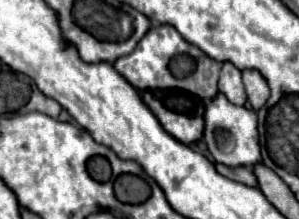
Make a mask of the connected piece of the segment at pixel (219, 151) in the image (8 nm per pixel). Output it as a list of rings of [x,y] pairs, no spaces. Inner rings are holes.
[[[218,94],[208,106],[206,106],[206,132],[204,132],[204,140],[208,144],[210,154],[214,156],[214,160],[218,164],[224,164],[228,168],[238,168],[238,166],[248,166],[254,168],[256,164],[262,162],[262,154],[260,154],[260,142],[258,142],[258,124],[256,124],[256,112],[248,110],[244,106],[236,106],[230,104],[226,100],[226,96]],[[216,130],[222,130],[224,136],[228,138],[230,146],[218,146],[216,142]]]

